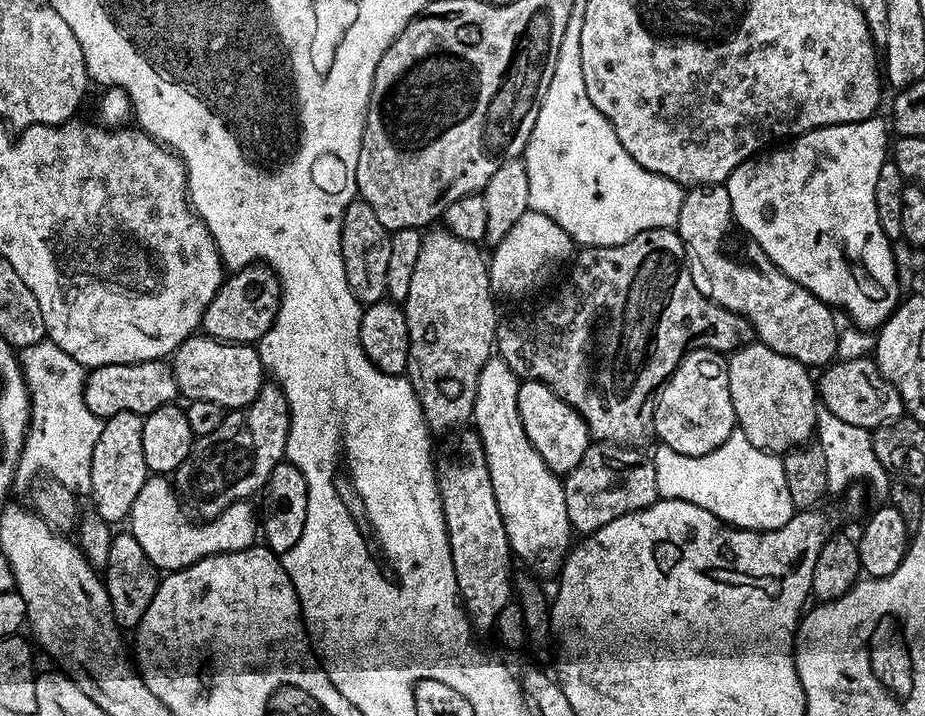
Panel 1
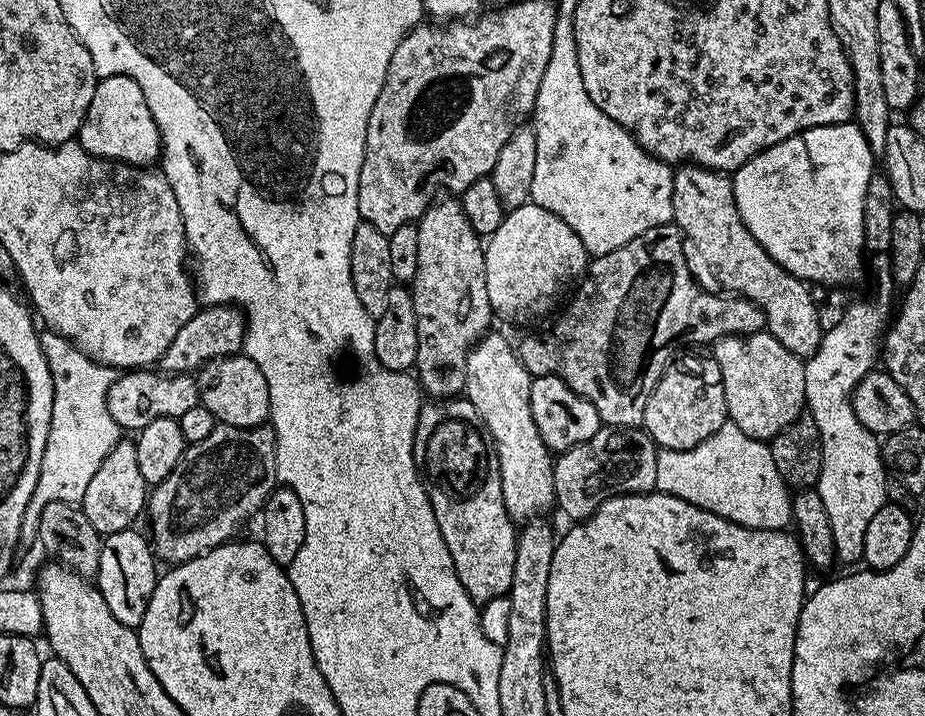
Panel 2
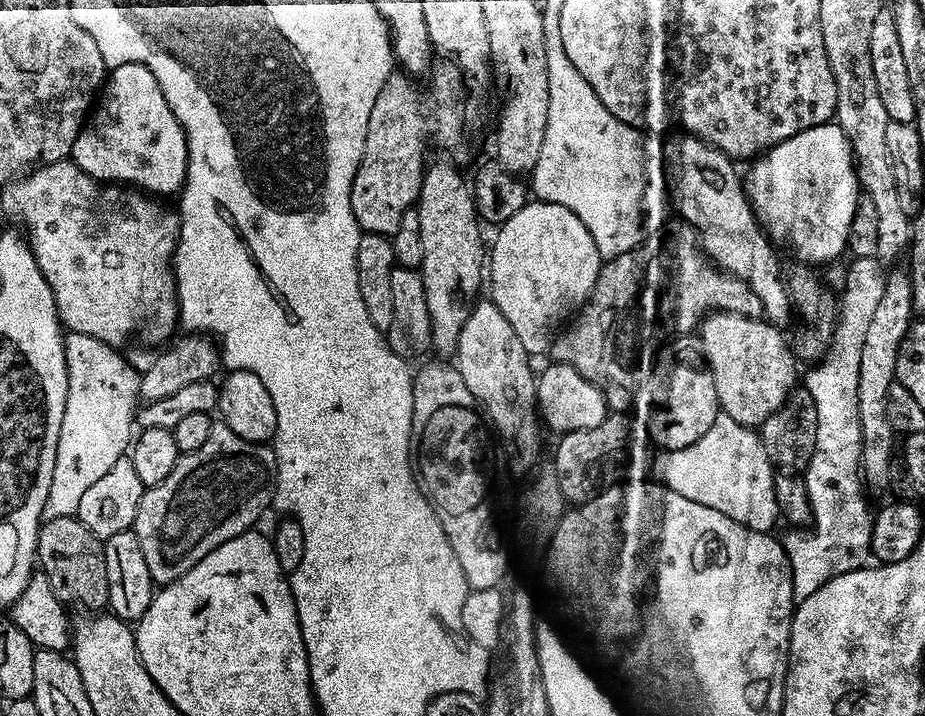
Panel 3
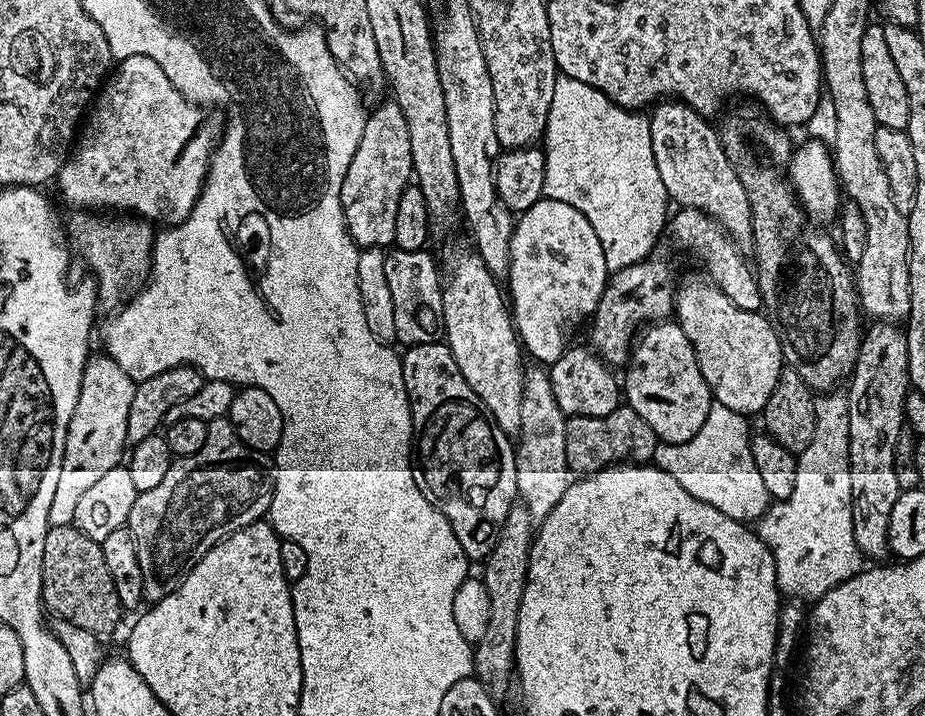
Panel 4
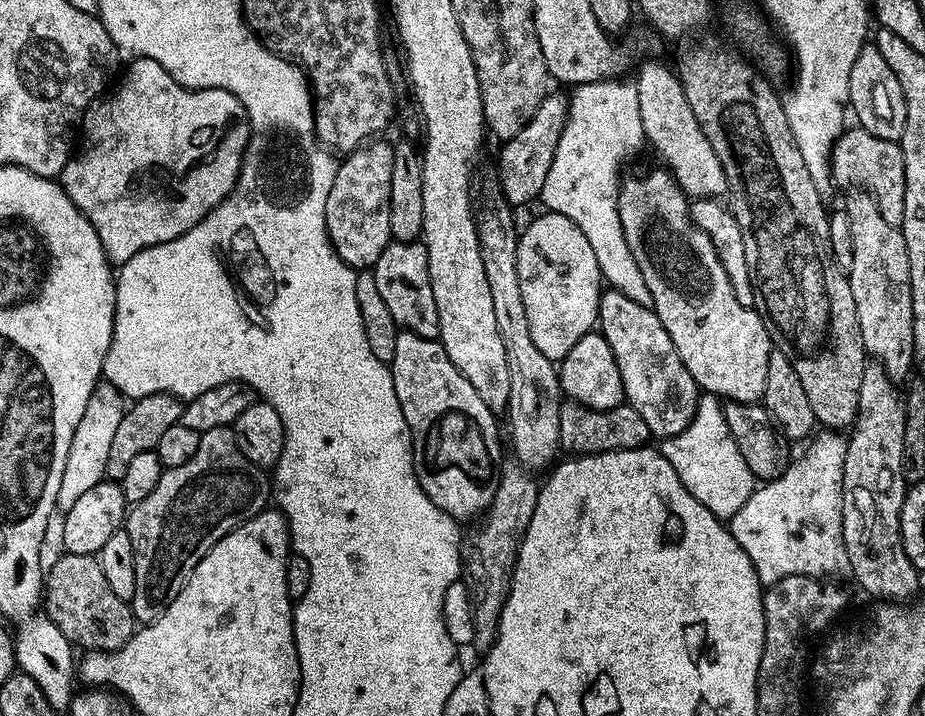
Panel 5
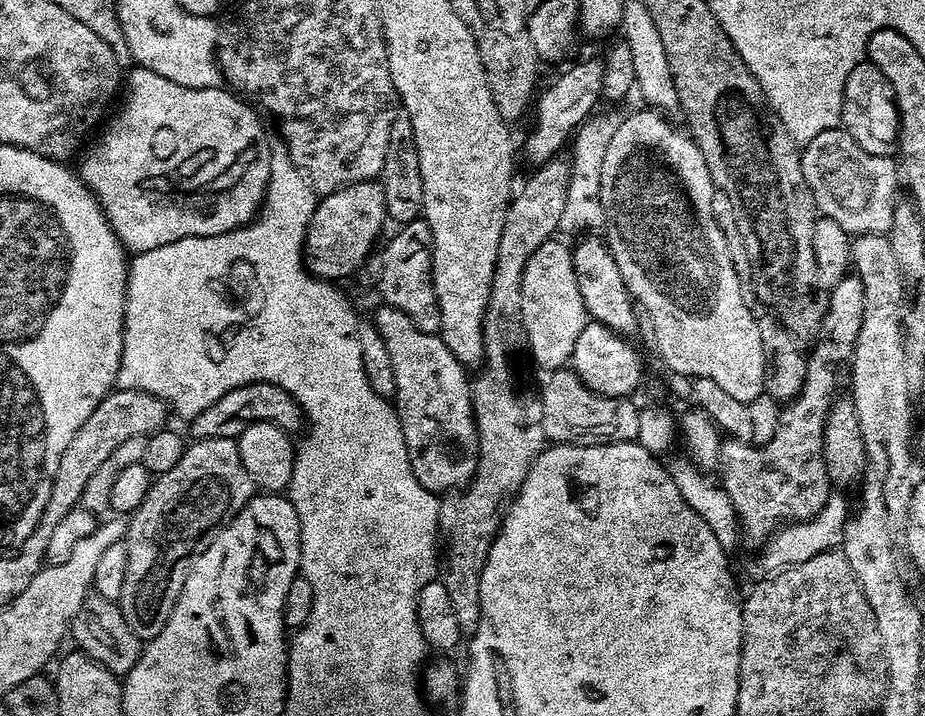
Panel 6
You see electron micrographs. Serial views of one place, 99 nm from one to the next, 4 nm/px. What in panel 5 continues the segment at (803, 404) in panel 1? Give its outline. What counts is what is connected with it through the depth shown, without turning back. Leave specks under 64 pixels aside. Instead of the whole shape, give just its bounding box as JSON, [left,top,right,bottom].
[618,166,774,403]

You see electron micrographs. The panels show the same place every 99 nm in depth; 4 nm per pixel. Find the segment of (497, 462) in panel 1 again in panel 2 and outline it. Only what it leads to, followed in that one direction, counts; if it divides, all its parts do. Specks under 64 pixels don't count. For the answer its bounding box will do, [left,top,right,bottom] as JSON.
[463,331,556,522]

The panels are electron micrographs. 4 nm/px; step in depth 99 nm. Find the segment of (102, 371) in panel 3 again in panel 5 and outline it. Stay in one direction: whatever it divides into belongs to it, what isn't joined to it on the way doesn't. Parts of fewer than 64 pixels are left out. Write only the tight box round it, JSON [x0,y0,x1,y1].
[56,382,126,513]

